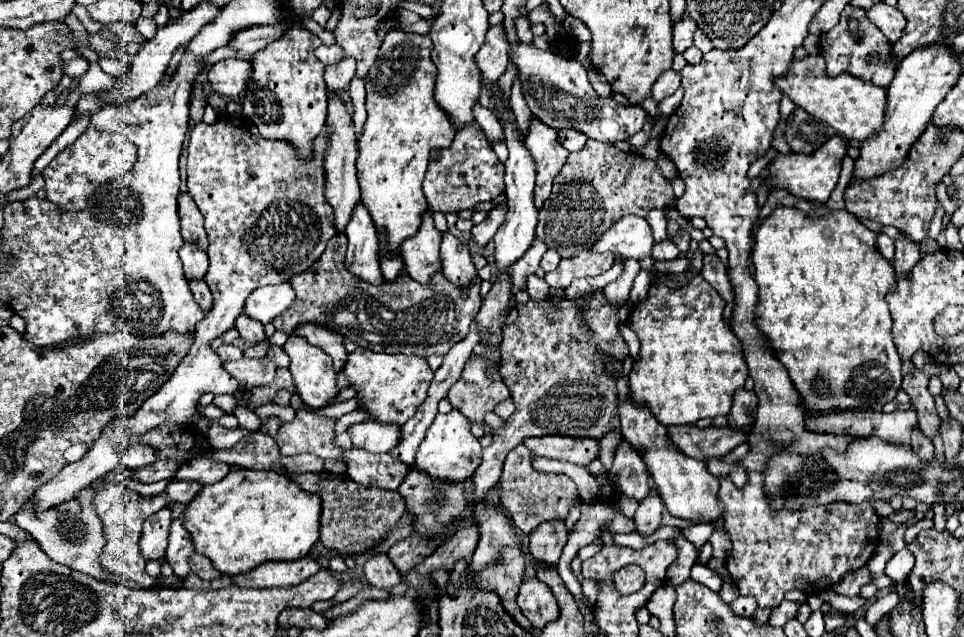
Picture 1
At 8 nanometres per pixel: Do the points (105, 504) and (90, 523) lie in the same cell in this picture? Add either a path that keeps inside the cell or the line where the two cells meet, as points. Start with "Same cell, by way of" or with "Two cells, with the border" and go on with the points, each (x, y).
Two cells, with the border (107, 483), (106, 486), (95, 491), (93, 505), (96, 509), (96, 514), (102, 521), (103, 535), (106, 539), (106, 545), (99, 561), (111, 573)

